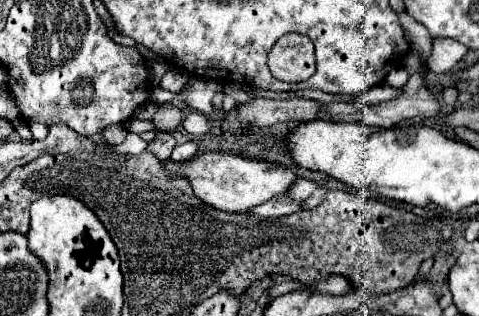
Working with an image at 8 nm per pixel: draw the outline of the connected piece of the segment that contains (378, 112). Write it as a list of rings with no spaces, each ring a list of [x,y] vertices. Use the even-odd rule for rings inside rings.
[[[411,75],[407,85],[403,87],[403,95],[399,99],[379,103],[377,107],[367,109],[365,111],[365,121],[369,125],[389,129],[403,119],[411,119],[411,117],[431,119],[431,117],[437,117],[439,109],[441,109],[441,105],[437,101],[437,97],[433,97],[427,91],[425,81],[419,75]]]

